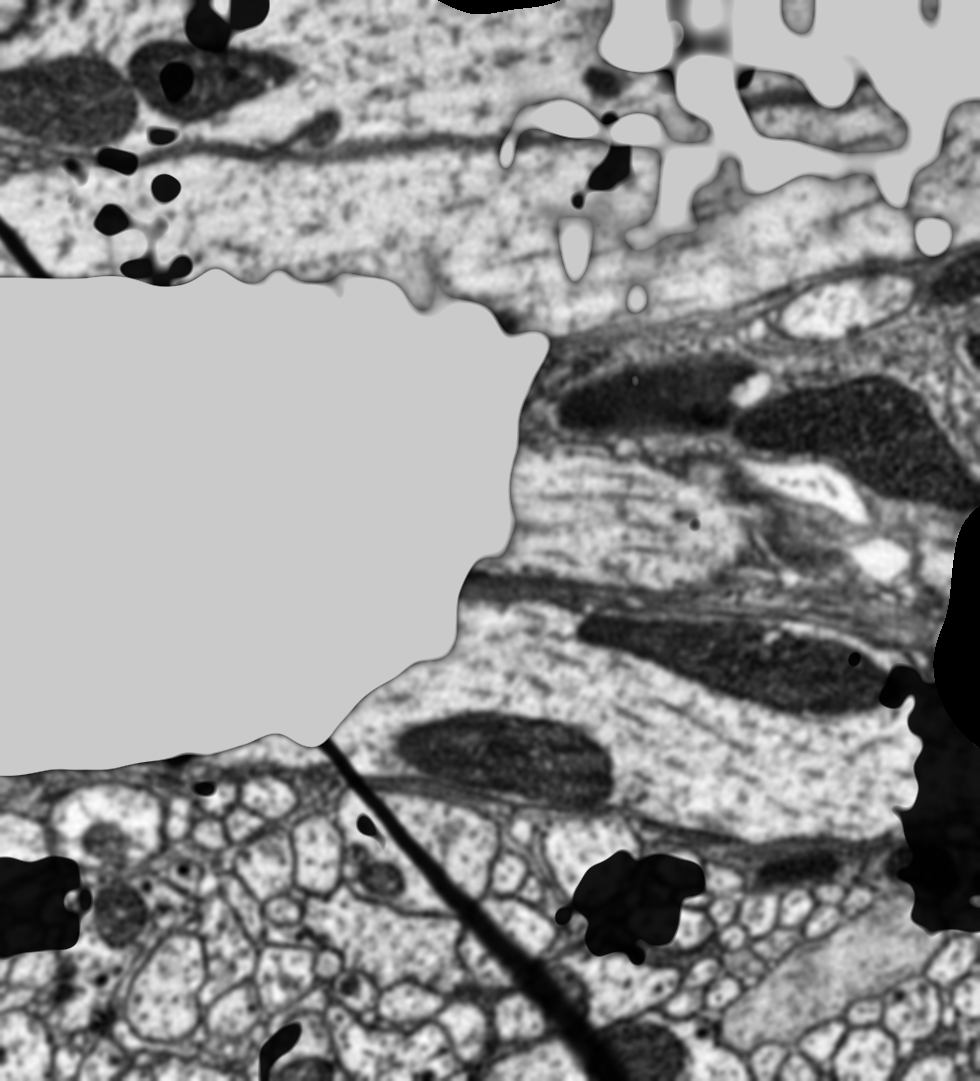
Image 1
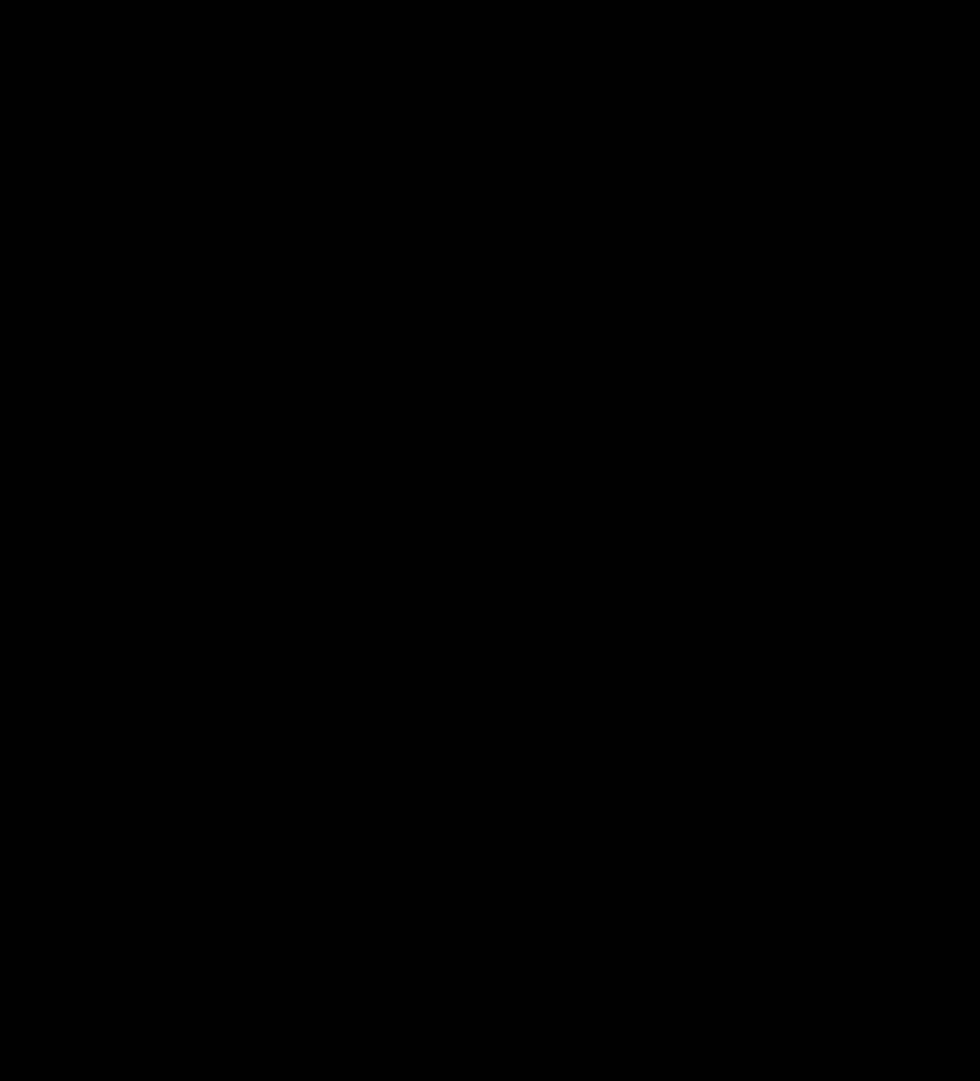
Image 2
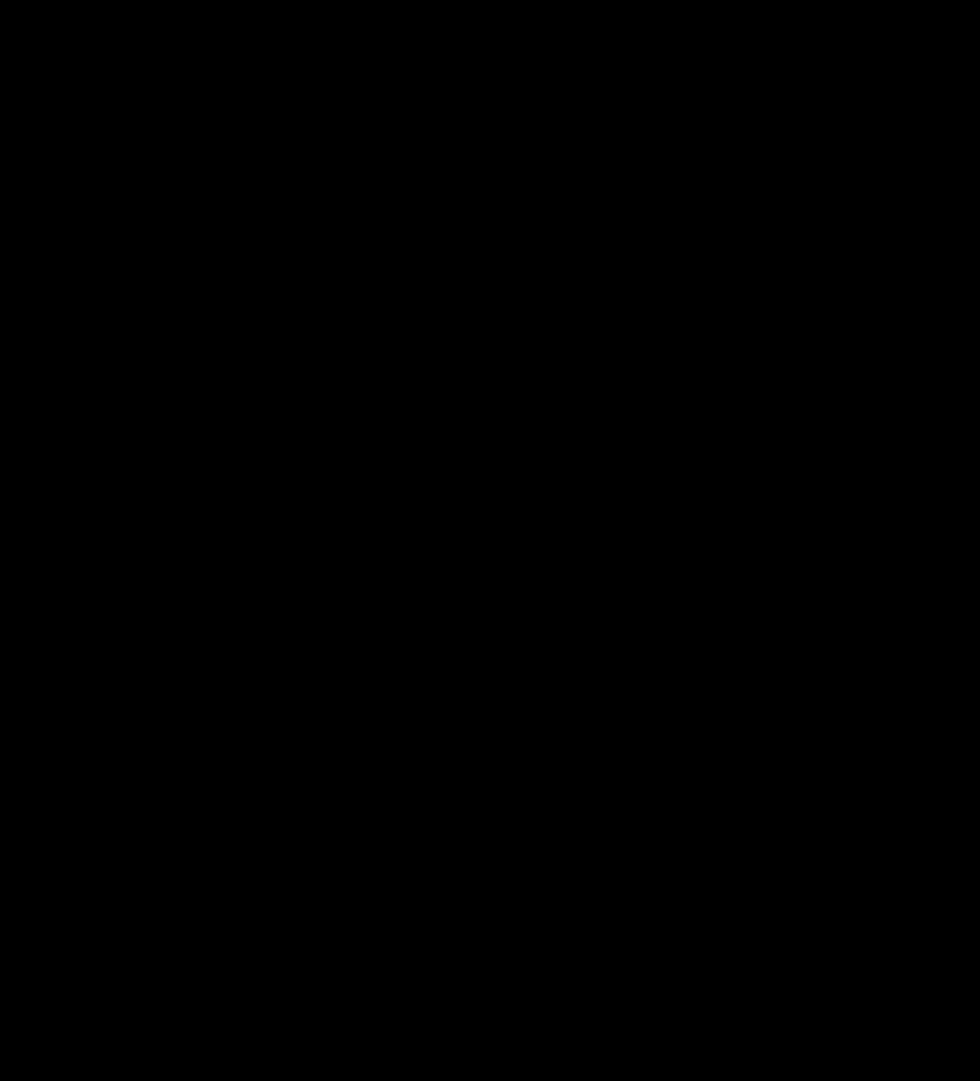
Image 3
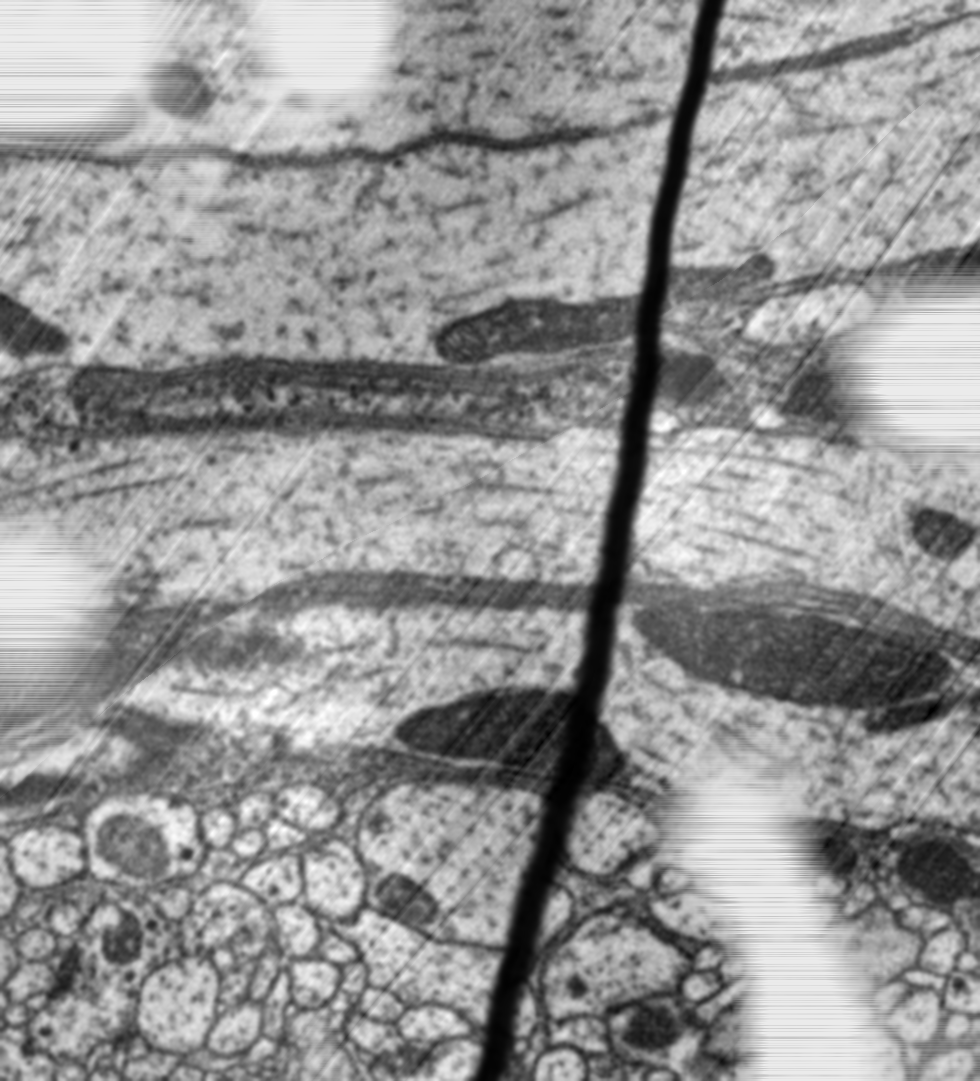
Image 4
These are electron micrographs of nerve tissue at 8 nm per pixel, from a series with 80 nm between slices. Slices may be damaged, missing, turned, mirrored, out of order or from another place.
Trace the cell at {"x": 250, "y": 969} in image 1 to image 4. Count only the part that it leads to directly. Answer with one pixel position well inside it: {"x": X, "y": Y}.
{"x": 230, "y": 925}

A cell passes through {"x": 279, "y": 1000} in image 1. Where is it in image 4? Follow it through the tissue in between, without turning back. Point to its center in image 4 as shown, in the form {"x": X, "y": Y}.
{"x": 314, "y": 981}

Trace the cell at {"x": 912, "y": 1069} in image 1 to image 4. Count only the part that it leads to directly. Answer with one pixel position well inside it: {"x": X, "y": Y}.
{"x": 942, "y": 1075}

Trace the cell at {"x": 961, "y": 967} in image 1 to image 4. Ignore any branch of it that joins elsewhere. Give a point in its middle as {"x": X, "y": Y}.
{"x": 938, "y": 955}

